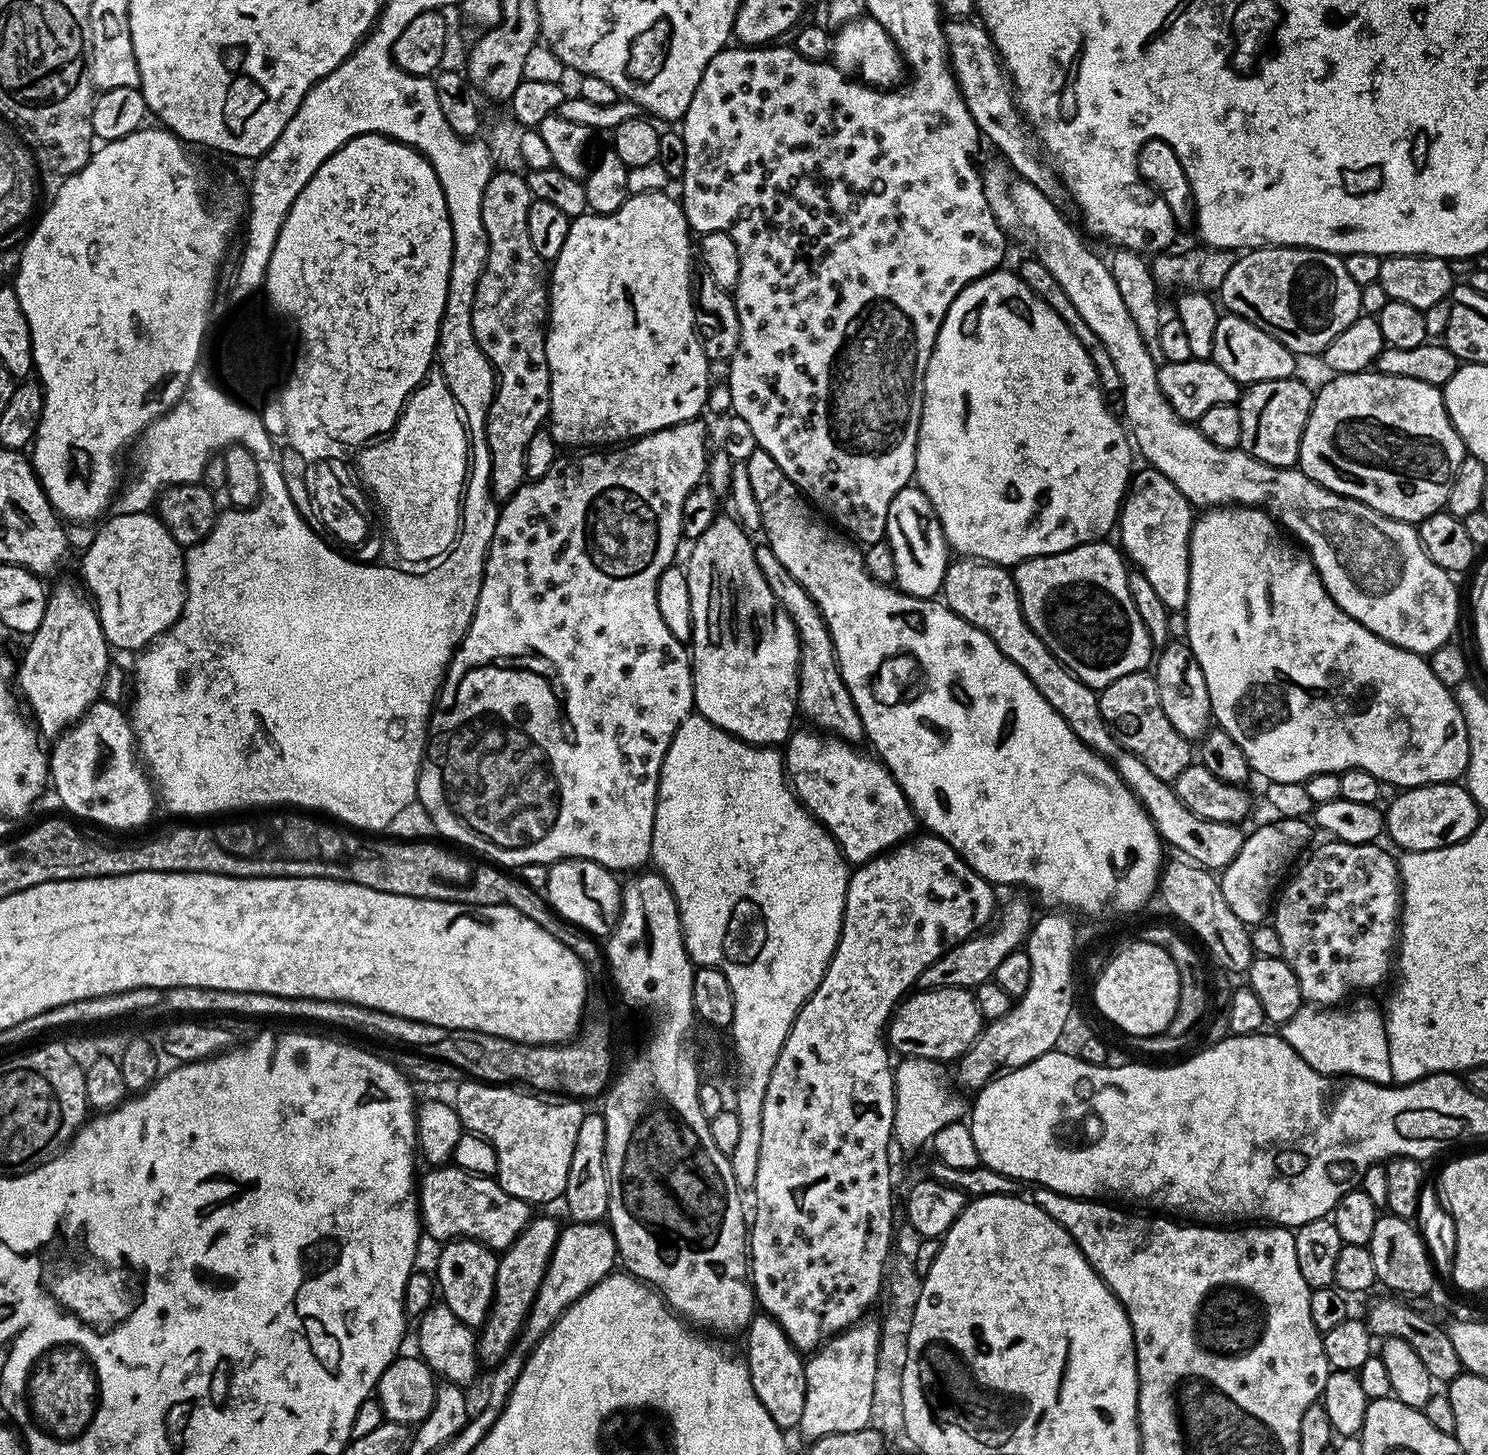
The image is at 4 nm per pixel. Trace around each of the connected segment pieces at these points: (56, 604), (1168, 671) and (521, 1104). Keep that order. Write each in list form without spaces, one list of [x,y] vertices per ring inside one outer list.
[[[64,580],[61,584],[51,585],[46,614],[42,614],[42,623],[38,625],[38,630],[27,637],[28,645],[24,648],[24,657],[19,657],[18,660],[18,692],[44,738],[55,738],[65,728],[82,719],[88,707],[101,699],[103,692],[100,691],[103,690],[104,679],[108,676],[108,639],[100,625],[95,603],[77,581],[76,584],[72,580]]]
[[[1169,642],[1163,645],[1154,660],[1154,675],[1158,698],[1162,702],[1162,710],[1166,710],[1166,718],[1170,718],[1170,726],[1174,726],[1174,730],[1178,730],[1178,734],[1182,734],[1189,742],[1199,741],[1214,720],[1212,699],[1210,690],[1206,690],[1202,666],[1198,666],[1187,643]]]
[[[462,1083],[455,1085],[456,1113],[469,1133],[492,1144],[497,1155],[494,1176],[502,1190],[533,1206],[559,1201],[566,1190],[566,1174],[570,1174],[570,1158],[574,1158],[574,1141],[578,1126],[582,1126],[585,1105],[572,1098],[561,1099],[561,1104],[547,1104],[539,1100],[544,1099],[539,1095],[512,1086]]]

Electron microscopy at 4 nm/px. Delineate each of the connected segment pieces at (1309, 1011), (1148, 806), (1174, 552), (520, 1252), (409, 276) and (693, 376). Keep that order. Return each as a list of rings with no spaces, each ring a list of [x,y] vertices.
[[[1304,1004],[1294,1018],[1281,1025],[1283,1040],[1302,1059],[1319,1073],[1361,1077],[1375,1084],[1391,1085],[1389,1038],[1386,1034],[1385,1017],[1368,1006],[1321,1008]]]
[[[971,558],[953,559],[944,575],[942,600],[950,611],[982,630],[982,634],[986,634],[990,642],[994,642],[994,646],[998,646],[998,650],[1002,650],[1002,654],[1006,654],[1006,658],[1010,658],[1010,662],[1014,662],[1014,666],[1018,666],[1018,670],[1022,670],[1022,674],[1034,682],[1038,694],[1042,694],[1042,698],[1046,698],[1046,702],[1050,702],[1050,706],[1062,714],[1066,726],[1074,730],[1079,740],[1111,764],[1122,782],[1126,782],[1126,786],[1138,798],[1161,841],[1169,849],[1177,848],[1181,857],[1209,870],[1223,870],[1240,853],[1245,837],[1245,833],[1240,832],[1240,824],[1214,822],[1194,814],[1194,810],[1181,802],[1169,781],[1155,776],[1146,767],[1146,762],[1139,760],[1133,752],[1116,741],[1116,733],[1102,718],[1097,689],[1079,680],[1026,622],[1016,584],[1012,581],[1012,572],[1005,565]]]
[[[1144,466],[1131,477],[1118,517],[1119,547],[1129,561],[1154,586],[1158,598],[1170,610],[1188,607],[1190,586],[1190,538],[1194,523],[1194,506],[1158,469]]]
[[[539,1216],[529,1220],[528,1225],[516,1235],[515,1242],[499,1253],[492,1305],[488,1317],[478,1329],[476,1341],[476,1355],[483,1367],[485,1364],[485,1369],[495,1368],[511,1353],[512,1345],[516,1343],[521,1330],[524,1329],[524,1320],[528,1316],[528,1311],[532,1309],[546,1266],[558,1242],[561,1225],[555,1224],[548,1216]]]
[[[364,133],[348,140],[325,160],[291,204],[286,221],[278,232],[270,266],[267,267],[264,288],[272,288],[272,292],[264,292],[265,301],[276,300],[276,308],[280,308],[280,312],[288,312],[288,316],[296,316],[296,320],[300,320],[300,328],[304,328],[304,348],[300,348],[300,364],[296,364],[296,376],[292,376],[292,384],[265,382],[264,386],[272,391],[271,396],[276,396],[276,400],[263,404],[263,409],[268,412],[268,416],[261,417],[264,428],[272,428],[272,432],[284,432],[284,436],[288,436],[292,442],[298,442],[302,436],[312,438],[314,456],[336,456],[336,452],[344,452],[344,444],[360,444],[364,436],[372,436],[372,432],[384,432],[384,428],[392,424],[396,408],[400,408],[408,378],[424,372],[424,364],[428,364],[428,352],[438,348],[452,254],[452,223],[449,222],[448,203],[440,179],[432,164],[415,149],[380,133]]]
[[[640,192],[629,195],[628,201],[622,205],[614,214],[609,216],[598,216],[595,214],[585,214],[575,217],[572,220],[570,230],[566,234],[566,243],[563,244],[562,250],[558,254],[558,258],[550,268],[550,315],[546,321],[546,358],[548,359],[548,373],[550,374],[550,402],[548,403],[547,427],[556,441],[557,445],[564,446],[569,444],[569,449],[580,450],[585,446],[616,446],[621,442],[627,441],[629,438],[638,436],[648,436],[651,432],[657,432],[663,428],[669,428],[675,424],[685,424],[688,420],[695,420],[705,411],[708,402],[708,389],[710,387],[710,379],[708,380],[708,367],[710,367],[709,358],[702,350],[699,339],[696,337],[695,331],[695,307],[692,298],[692,278],[694,269],[692,269],[692,260],[694,264],[694,240],[690,235],[688,219],[684,213],[681,201],[679,199],[671,200],[664,192]]]

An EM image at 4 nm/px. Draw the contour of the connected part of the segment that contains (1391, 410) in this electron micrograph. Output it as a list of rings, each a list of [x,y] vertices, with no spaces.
[[[1375,370],[1359,372],[1358,374],[1346,374],[1345,376],[1333,375],[1332,381],[1325,386],[1321,392],[1315,393],[1312,402],[1312,413],[1306,422],[1306,430],[1302,434],[1302,446],[1300,447],[1299,469],[1305,472],[1315,484],[1321,484],[1323,488],[1328,488],[1331,492],[1338,493],[1339,496],[1349,496],[1382,514],[1386,514],[1395,520],[1405,520],[1408,524],[1416,526],[1420,521],[1430,514],[1441,511],[1448,503],[1450,486],[1458,474],[1458,466],[1462,466],[1466,455],[1466,449],[1458,430],[1448,417],[1448,411],[1444,405],[1443,391],[1437,385],[1418,382],[1414,378],[1398,378],[1397,376],[1387,376]]]

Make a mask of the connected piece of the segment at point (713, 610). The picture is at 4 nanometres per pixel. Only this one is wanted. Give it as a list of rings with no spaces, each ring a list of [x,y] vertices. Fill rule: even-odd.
[[[717,515],[710,526],[691,545],[692,553],[688,556],[686,571],[688,585],[690,586],[690,606],[692,607],[692,639],[690,641],[690,659],[692,661],[692,699],[694,708],[699,715],[704,716],[714,726],[726,730],[739,740],[757,746],[780,746],[787,741],[794,731],[792,719],[798,716],[798,697],[800,694],[800,643],[796,637],[794,622],[786,614],[786,610],[776,600],[775,594],[770,590],[766,578],[762,578],[762,570],[756,561],[754,540],[745,529],[741,528],[739,520],[731,515]]]

